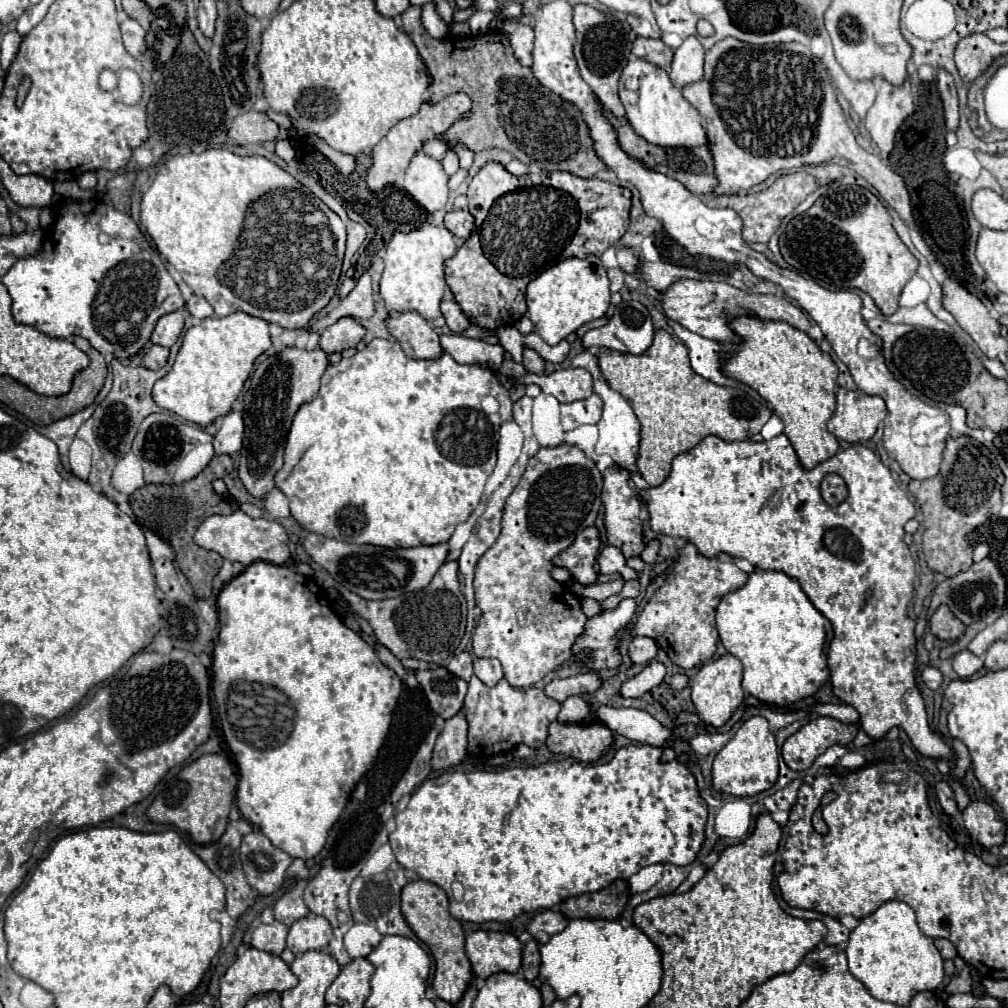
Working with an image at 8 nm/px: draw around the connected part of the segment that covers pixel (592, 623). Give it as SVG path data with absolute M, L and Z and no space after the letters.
M623 600L615 610L601 612L599 616L587 620L585 634L573 644L573 654L579 654L583 648L591 648L587 656L587 660L591 660L591 668L617 668L621 664L621 656L617 652L617 634L631 622L633 614L635 600Z

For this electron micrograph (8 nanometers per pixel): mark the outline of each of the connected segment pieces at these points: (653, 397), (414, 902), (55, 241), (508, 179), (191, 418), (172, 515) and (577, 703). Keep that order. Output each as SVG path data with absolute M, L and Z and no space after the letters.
M665 330L655 332L653 344L643 354L621 354L601 348L597 358L609 386L629 400L641 422L637 466L645 482L653 488L663 484L669 476L671 460L695 448L705 436L713 434L725 442L749 440L761 432L763 424L773 414L757 392L749 388L717 386L695 374L689 366L687 348Z
M425 880L409 882L405 886L405 892L401 892L401 910L405 912L405 918L409 920L409 926L415 930L415 934L423 942L427 942L427 946L433 952L433 958L435 958L433 988L435 988L437 996L449 1004L457 1004L463 998L463 994L467 992L473 972L471 972L471 964L465 954L463 928L457 920L453 920L449 916L447 894L437 884L431 884Z
M67 200L57 204L55 220L45 232L41 250L33 256L17 260L1 282L7 286L13 300L15 322L33 326L49 338L87 338L97 352L111 352L121 360L135 356L145 342L149 342L155 322L163 314L175 312L185 304L179 286L165 270L163 260L141 234L133 218L127 212L99 200Z
M489 162L469 182L469 212L475 218L475 230L453 258L445 260L445 280L471 324L483 330L497 330L501 326L515 326L527 312L525 288L551 264L565 258L585 258L589 254L601 256L613 242L617 242L629 226L631 190L615 186L605 180L583 180L571 172L551 172L547 176L513 176L501 164Z
M235 312L225 318L205 318L183 334L173 368L153 386L153 400L157 406L175 412L187 422L207 426L217 416L229 412L249 378L257 356L269 346L269 324L261 318L245 312Z
M215 456L209 466L193 480L183 484L145 484L137 492L129 496L129 504L133 514L141 524L145 524L147 530L157 532L159 536L167 538L177 554L177 566L191 582L197 598L209 598L213 590L213 578L221 568L223 558L217 552L209 552L193 542L193 534L199 528L199 524L213 514L231 514L233 508L221 500L221 496L213 490L213 480L229 474L233 470L231 456Z
M571 696L561 704L561 712L557 716L557 722L581 722L593 712L593 706L583 700L581 696Z

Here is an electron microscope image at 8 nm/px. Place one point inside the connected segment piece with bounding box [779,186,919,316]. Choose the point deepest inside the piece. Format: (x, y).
(845, 240)

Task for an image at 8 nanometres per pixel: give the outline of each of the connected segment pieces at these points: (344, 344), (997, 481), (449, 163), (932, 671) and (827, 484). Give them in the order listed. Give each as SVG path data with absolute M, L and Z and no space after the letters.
M345 316L323 330L321 348L327 354L343 352L345 348L355 348L363 336L365 336L365 328L361 326L361 322L357 318Z
M969 436L945 440L943 464L937 476L909 482L909 492L915 496L923 512L923 554L933 572L951 578L973 564L973 548L965 536L973 528L985 524L991 516L999 514L1003 482L1005 476L999 472L989 448Z
M447 150L447 154L445 154L445 158L441 160L441 164L443 164L443 168L445 168L445 172L447 172L449 176L453 176L453 174L459 170L459 160L457 160L457 154L455 154L453 150Z
M927 666L927 668L921 672L921 678L923 678L923 682L927 684L927 688L931 688L931 690L937 690L937 688L941 686L941 682L943 682L941 672L939 672L937 668L933 668L933 666Z
M827 474L821 482L821 496L829 506L837 506L847 498L847 484L837 474Z

